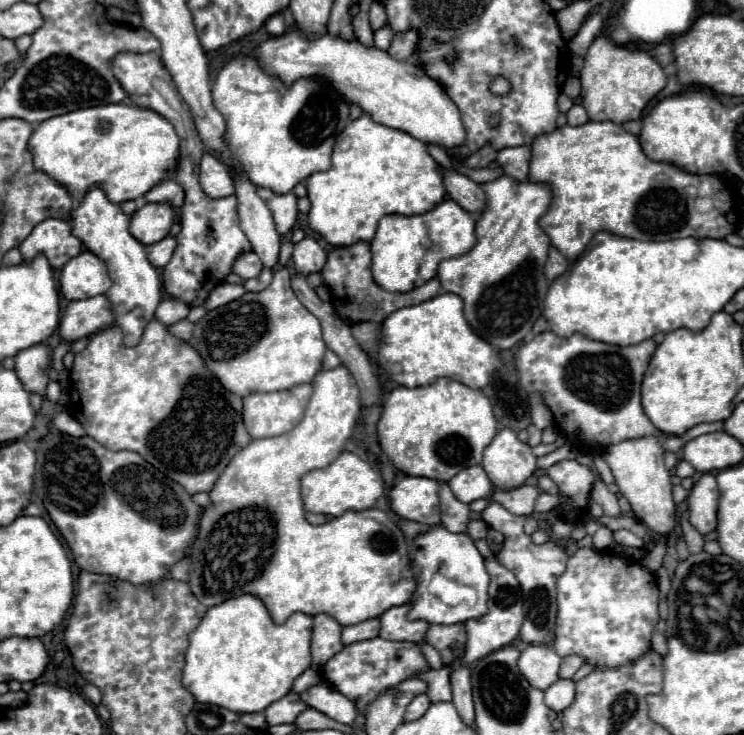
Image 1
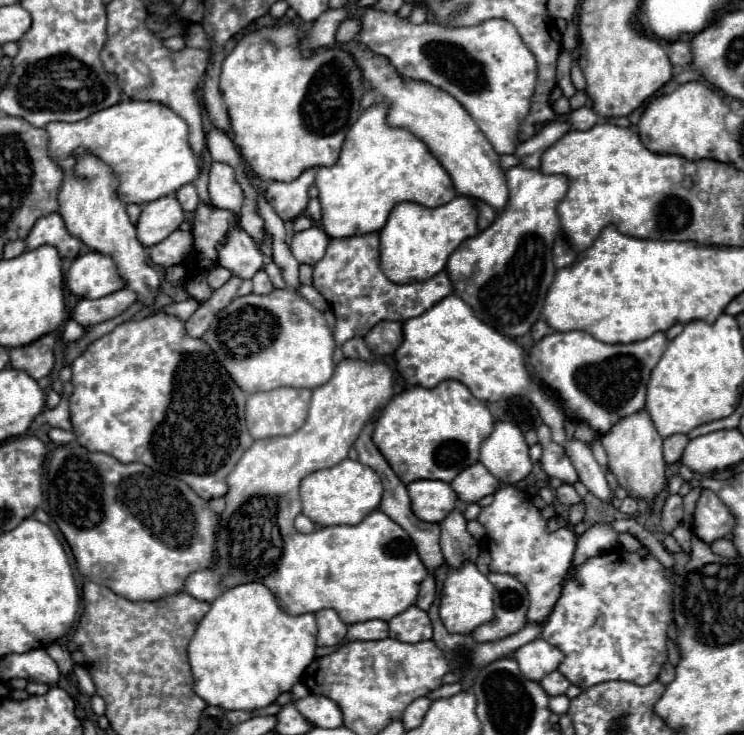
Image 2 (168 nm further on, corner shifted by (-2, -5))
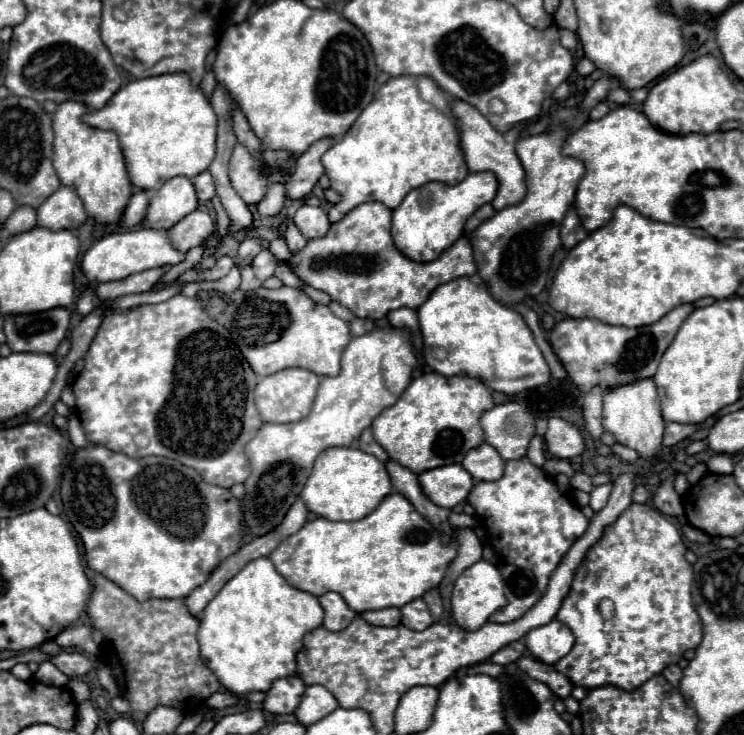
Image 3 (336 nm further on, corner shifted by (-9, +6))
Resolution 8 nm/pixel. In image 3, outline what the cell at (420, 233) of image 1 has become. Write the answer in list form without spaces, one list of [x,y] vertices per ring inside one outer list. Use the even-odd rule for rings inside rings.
[[[492,172],[468,174],[460,184],[446,186],[440,182],[428,182],[418,190],[412,190],[402,204],[392,212],[392,240],[396,248],[414,262],[432,262],[446,252],[462,234],[466,220],[496,196],[498,180]]]

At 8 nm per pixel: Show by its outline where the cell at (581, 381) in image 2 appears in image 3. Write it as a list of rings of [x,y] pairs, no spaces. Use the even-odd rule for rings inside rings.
[[[682,304],[668,312],[656,324],[644,328],[624,328],[624,326],[608,326],[598,320],[560,320],[550,332],[550,344],[558,356],[558,360],[568,370],[568,376],[576,384],[582,394],[588,394],[592,388],[600,386],[602,390],[618,388],[624,384],[632,384],[644,378],[654,378],[656,368],[660,364],[662,354],[674,340],[678,328],[692,312],[690,304]]]

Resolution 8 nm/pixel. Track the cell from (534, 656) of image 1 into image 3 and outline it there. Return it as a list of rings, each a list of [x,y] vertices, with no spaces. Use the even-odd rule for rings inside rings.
[[[552,620],[528,632],[524,636],[524,644],[536,660],[544,664],[556,664],[560,658],[564,658],[572,650],[574,636],[568,626],[560,624],[558,620]]]

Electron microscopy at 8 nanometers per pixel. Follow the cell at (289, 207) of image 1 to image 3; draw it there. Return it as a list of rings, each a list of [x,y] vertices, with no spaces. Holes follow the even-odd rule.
[[[330,138],[318,140],[296,160],[296,168],[290,176],[290,180],[284,184],[286,196],[290,200],[300,200],[312,192],[318,178],[324,174],[324,166],[322,166],[320,158],[332,146],[332,142],[334,140],[330,140]]]

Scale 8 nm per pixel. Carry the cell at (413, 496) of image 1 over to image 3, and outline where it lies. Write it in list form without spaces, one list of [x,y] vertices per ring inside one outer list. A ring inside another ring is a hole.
[[[450,464],[450,466],[440,466],[432,468],[428,472],[422,472],[418,476],[422,492],[442,508],[454,508],[460,502],[464,502],[474,488],[472,476],[460,466],[460,464]]]

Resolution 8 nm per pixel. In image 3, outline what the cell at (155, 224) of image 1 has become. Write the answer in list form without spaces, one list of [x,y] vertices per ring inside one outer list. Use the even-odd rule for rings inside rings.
[[[176,176],[172,180],[166,180],[162,188],[150,198],[146,210],[146,226],[154,230],[168,230],[196,208],[198,198],[192,180]]]

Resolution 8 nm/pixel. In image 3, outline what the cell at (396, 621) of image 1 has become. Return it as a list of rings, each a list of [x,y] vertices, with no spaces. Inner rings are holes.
[[[422,598],[412,600],[410,604],[402,606],[400,612],[402,612],[402,624],[410,630],[426,630],[428,626],[434,624],[434,618]]]

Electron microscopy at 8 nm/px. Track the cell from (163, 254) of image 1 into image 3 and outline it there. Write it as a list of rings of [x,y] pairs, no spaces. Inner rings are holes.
[[[194,210],[186,218],[182,218],[178,224],[174,224],[168,230],[168,236],[176,250],[188,252],[190,248],[202,244],[214,232],[216,232],[214,218],[204,210]]]

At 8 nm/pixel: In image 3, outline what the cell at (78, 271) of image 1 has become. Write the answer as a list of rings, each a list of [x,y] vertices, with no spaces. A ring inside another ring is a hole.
[[[142,228],[142,230],[124,230],[124,232],[102,236],[84,252],[80,266],[90,284],[100,284],[100,282],[122,280],[130,274],[158,268],[158,266],[174,266],[174,264],[180,264],[184,258],[186,256],[182,252],[172,248],[166,230]]]

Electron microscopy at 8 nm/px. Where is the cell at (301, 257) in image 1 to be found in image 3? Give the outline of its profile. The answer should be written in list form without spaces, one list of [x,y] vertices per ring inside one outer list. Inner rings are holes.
[[[306,204],[298,208],[298,212],[294,216],[294,224],[302,232],[302,236],[308,240],[322,238],[330,228],[330,220],[328,220],[328,214],[324,212],[324,208],[306,206]]]

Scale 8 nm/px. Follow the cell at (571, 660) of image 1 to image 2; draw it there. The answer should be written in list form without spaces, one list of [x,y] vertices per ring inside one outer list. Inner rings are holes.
[[[553,671],[553,673],[545,675],[545,679],[541,679],[539,685],[545,689],[545,693],[549,697],[555,697],[555,695],[565,695],[565,691],[569,689],[571,683],[559,671]]]

